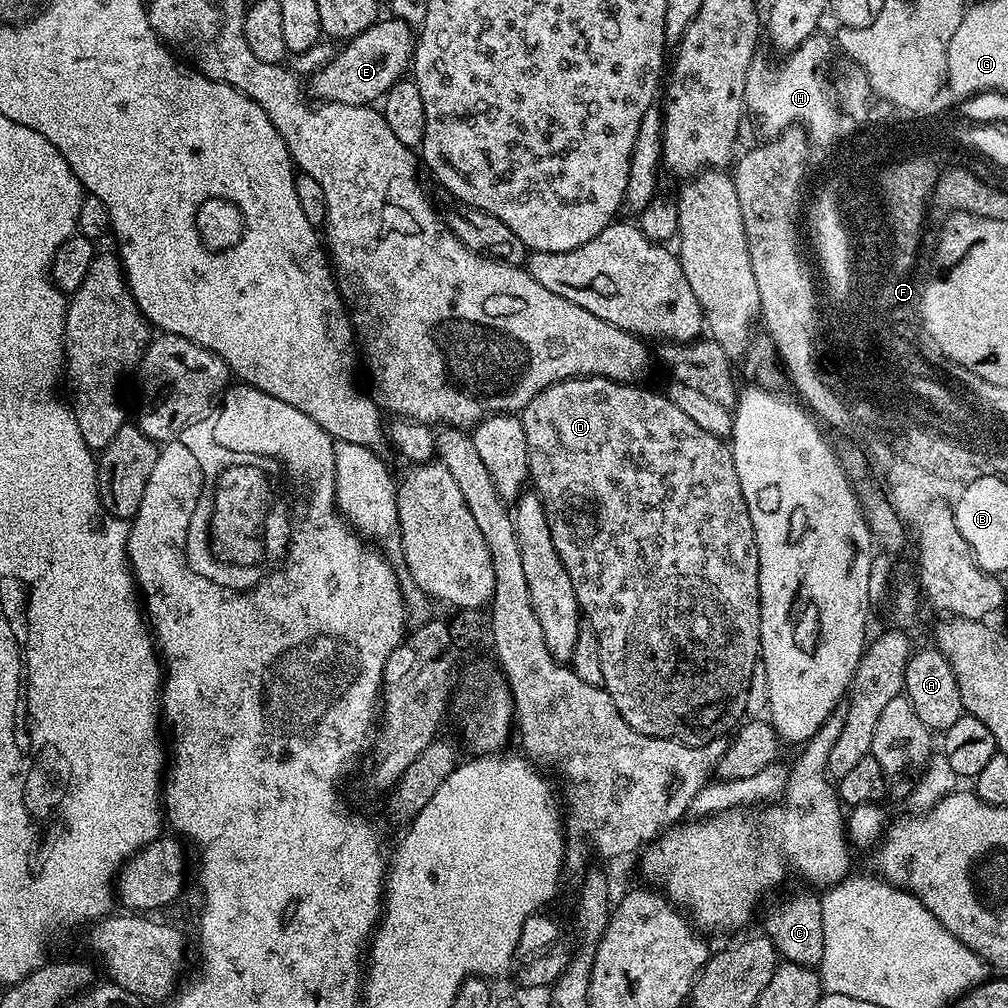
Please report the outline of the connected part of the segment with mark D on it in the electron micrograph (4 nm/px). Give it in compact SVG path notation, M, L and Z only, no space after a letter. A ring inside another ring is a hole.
M586 376L586 377L583 377L583 378L573 378L573 379L570 379L570 380L563 380L563 381L562 381L562 382L558 382L558 383L557 383L557 384L552 384L552 385L550 385L550 387L548 387L548 388L547 388L547 389L546 389L546 390L542 390L542 391L541 391L541 392L539 392L539 394L538 394L538 395L537 395L537 396L536 396L536 397L534 397L534 399L533 399L533 400L531 400L531 402L530 402L530 403L528 403L528 405L526 405L526 406L525 406L525 407L524 407L524 409L522 409L522 411L521 411L521 412L520 412L520 413L519 413L519 417L520 417L520 421L521 421L521 422L522 422L522 430L526 430L526 446L527 446L527 447L528 447L528 475L529 475L529 477L530 477L530 484L531 484L531 487L532 487L532 488L533 488L533 489L534 489L534 491L535 491L535 493L536 493L536 495L537 495L537 496L539 496L539 497L540 497L540 501L541 501L541 502L542 502L542 506L543 506L543 507L544 507L544 509L545 509L545 510L546 510L546 522L547 522L547 523L548 523L548 525L549 525L549 526L550 526L550 538L551 538L551 539L553 539L553 541L554 541L554 550L558 550L558 558L562 558L562 566L566 566L566 574L570 574L570 582L574 582L574 594L575 594L575 595L576 595L576 600L577 600L577 602L578 602L578 603L580 603L580 611L581 611L581 613L582 613L582 616L583 616L583 619L584 619L584 620L585 620L585 621L586 621L586 624L587 624L587 627L589 627L589 628L591 628L591 630L592 630L592 632L593 632L593 634L595 634L595 635L596 635L596 636L597 636L597 642L598 642L598 650L600 650L600 651L601 651L601 668L602 668L602 678L603 678L603 679L604 679L604 683L603 683L603 685L602 685L602 686L603 686L603 687L604 687L604 688L605 688L605 690L606 690L606 691L608 691L608 693L609 693L609 694L610 694L610 698L614 698L614 706L618 706L618 710L619 710L619 711L620 711L620 713L621 713L621 714L622 714L622 718L626 718L626 722L627 722L627 723L628 723L628 724L629 724L629 726L630 726L630 727L631 727L631 728L633 728L633 729L634 729L634 730L638 730L638 731L639 731L639 732L641 732L641 733L642 733L642 734L646 734L646 735L647 735L647 736L661 736L661 737L662 737L662 738L666 738L666 739L667 739L667 740L670 740L670 739L673 739L673 740L681 740L681 742L682 742L682 743L684 743L684 744L705 744L705 743L706 743L706 742L710 742L710 741L711 741L711 740L714 740L714 739L717 739L717 738L720 738L720 737L723 737L723 736L724 736L724 735L725 735L725 733L724 733L724 731L726 731L726 730L727 730L727 728L729 728L729 730L732 730L732 729L735 729L735 728L736 728L736 727L737 727L737 725L739 725L739 724L740 724L740 723L741 723L741 721L743 721L743 720L744 720L744 719L745 719L745 716L746 716L746 715L745 715L745 712L746 712L746 710L747 710L747 708L746 708L746 698L747 698L747 694L748 694L748 691L749 691L749 690L750 690L750 682L751 682L751 674L753 674L753 672L754 672L754 668L755 668L755 666L756 666L756 664L757 664L757 663L758 663L758 661L759 661L759 658L760 658L760 583L759 583L759 582L758 582L758 546L757 546L757 545L756 545L756 539L755 539L755 538L754 538L754 522L750 522L750 510L749 510L749 509L748 509L748 507L747 507L747 506L746 506L746 498L742 498L742 486L741 486L741 485L740 485L740 483L739 483L739 482L738 482L738 470L734 470L734 458L733 458L733 457L732 457L732 449L731 449L731 447L729 447L729 445L728 445L728 444L727 444L727 443L725 443L725 441L724 441L724 440L723 440L723 439L720 439L720 438L718 438L718 437L715 437L715 436L714 436L714 434L710 434L710 433L709 433L709 432L707 432L707 431L706 431L706 430L702 430L702 426L697 426L697 425L696 425L696 423L695 423L695 422L693 422L693 420L692 420L692 419L691 419L691 418L689 418L689 417L688 417L688 415L687 415L687 414L682 414L682 410L678 410L678 406L674 406L674 402L670 402L670 401L669 401L669 400L668 400L668 398L667 398L667 395L664 395L664 394L661 394L661 393L660 393L660 396L659 396L659 394L658 394L658 393L656 393L656 392L651 392L651 390L650 390L650 389L648 389L648 388L636 388L636 387L640 387L640 386L637 386L637 385L636 385L636 384L635 384L635 383L632 383L632 382L621 382L621 381L618 381L618 380L607 380L607 379L606 379L606 378L605 378L605 377L604 377L604 376Z

